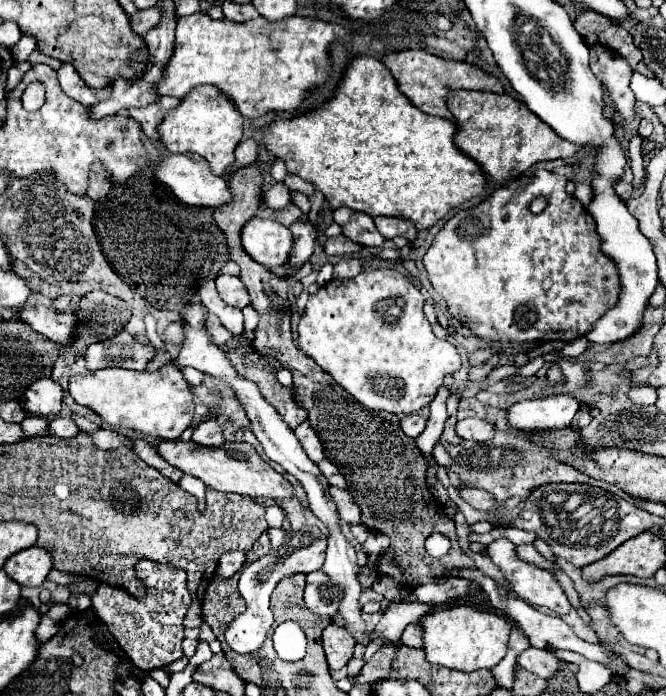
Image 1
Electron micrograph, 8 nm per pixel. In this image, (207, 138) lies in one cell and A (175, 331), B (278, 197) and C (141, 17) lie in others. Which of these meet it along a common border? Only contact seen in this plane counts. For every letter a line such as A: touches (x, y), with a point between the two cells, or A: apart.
A: apart
B: apart
C: apart

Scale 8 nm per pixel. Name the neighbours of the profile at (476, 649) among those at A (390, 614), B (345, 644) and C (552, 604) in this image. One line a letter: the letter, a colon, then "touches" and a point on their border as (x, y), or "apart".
A: touches (421, 617)
B: apart
C: apart

